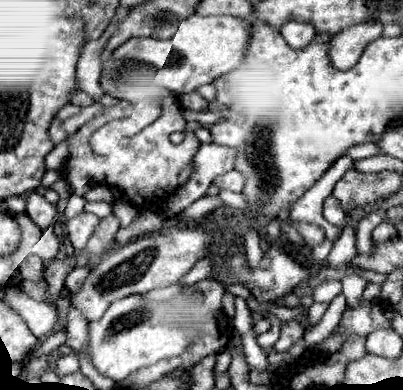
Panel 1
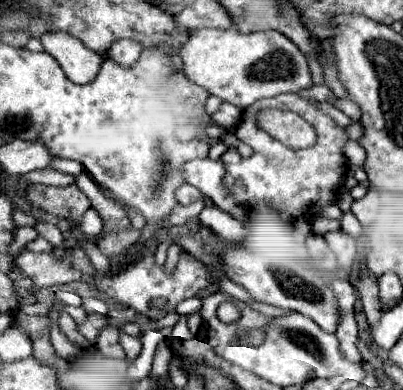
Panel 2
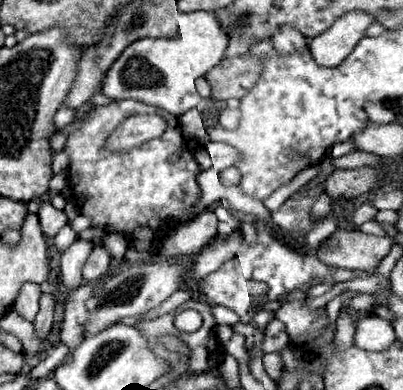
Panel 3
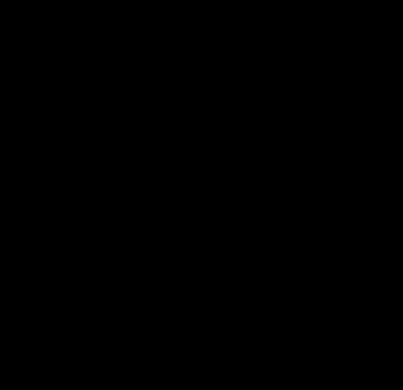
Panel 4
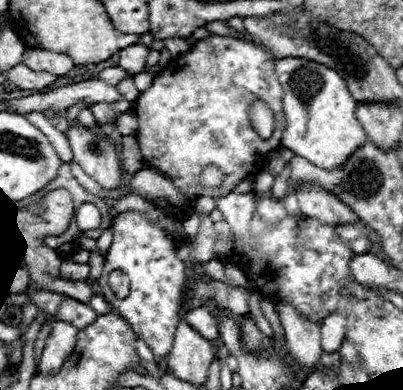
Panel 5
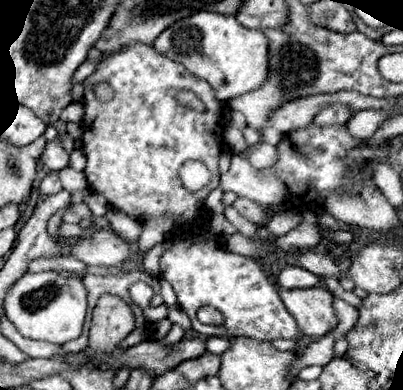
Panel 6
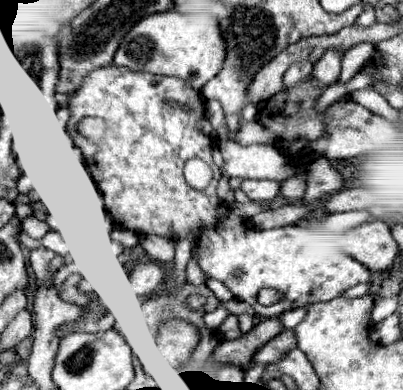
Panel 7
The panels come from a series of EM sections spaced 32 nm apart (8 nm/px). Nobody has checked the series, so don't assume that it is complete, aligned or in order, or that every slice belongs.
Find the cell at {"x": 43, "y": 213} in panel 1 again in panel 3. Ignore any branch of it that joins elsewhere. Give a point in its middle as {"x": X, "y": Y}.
{"x": 52, "y": 220}

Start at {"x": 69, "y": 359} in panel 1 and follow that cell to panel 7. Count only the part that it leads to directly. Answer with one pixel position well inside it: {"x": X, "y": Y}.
{"x": 91, "y": 364}

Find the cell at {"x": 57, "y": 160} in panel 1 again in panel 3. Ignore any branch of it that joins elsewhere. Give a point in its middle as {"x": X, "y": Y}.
{"x": 61, "y": 160}

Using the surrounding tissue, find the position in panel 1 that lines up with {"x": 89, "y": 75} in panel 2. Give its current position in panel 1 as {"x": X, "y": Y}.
{"x": 334, "y": 61}

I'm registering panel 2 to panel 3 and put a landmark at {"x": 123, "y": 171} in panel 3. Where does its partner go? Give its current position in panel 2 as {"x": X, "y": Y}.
{"x": 294, "y": 163}

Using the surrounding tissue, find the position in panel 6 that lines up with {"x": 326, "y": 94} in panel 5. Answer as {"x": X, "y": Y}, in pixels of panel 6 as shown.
{"x": 211, "y": 35}

